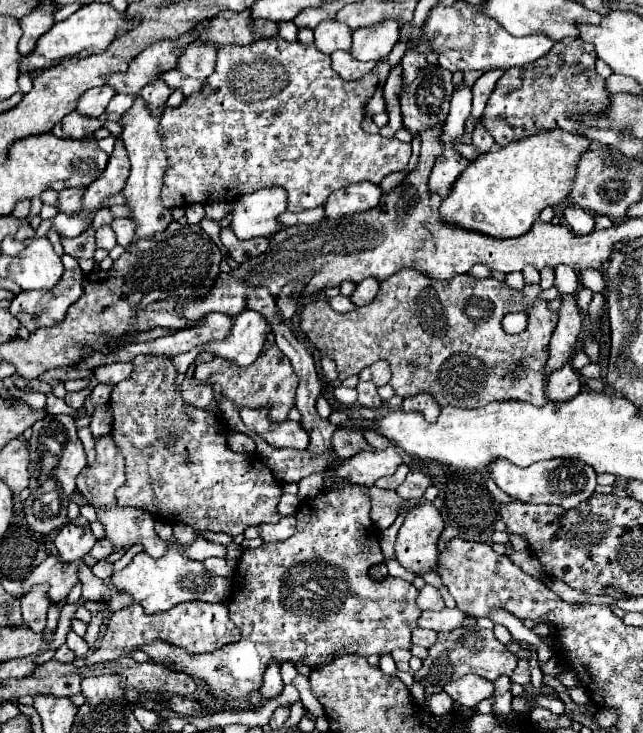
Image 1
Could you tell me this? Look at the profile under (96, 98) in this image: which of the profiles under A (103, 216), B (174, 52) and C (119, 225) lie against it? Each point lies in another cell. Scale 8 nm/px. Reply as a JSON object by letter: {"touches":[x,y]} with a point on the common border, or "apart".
{"A":"apart","B":{"touches":[111,87]},"C":"apart"}

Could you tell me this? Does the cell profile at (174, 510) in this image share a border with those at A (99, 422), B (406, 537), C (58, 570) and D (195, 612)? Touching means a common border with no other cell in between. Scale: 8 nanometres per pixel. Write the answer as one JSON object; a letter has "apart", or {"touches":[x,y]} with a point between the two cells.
{"A":{"touches":[113,418]},"B":"apart","C":"apart","D":"apart"}

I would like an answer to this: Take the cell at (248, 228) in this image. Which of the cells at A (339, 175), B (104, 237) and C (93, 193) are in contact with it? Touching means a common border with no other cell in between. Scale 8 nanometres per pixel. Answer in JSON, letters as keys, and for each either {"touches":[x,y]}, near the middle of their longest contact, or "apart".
{"A":{"touches":[266,187]},"B":"apart","C":"apart"}

